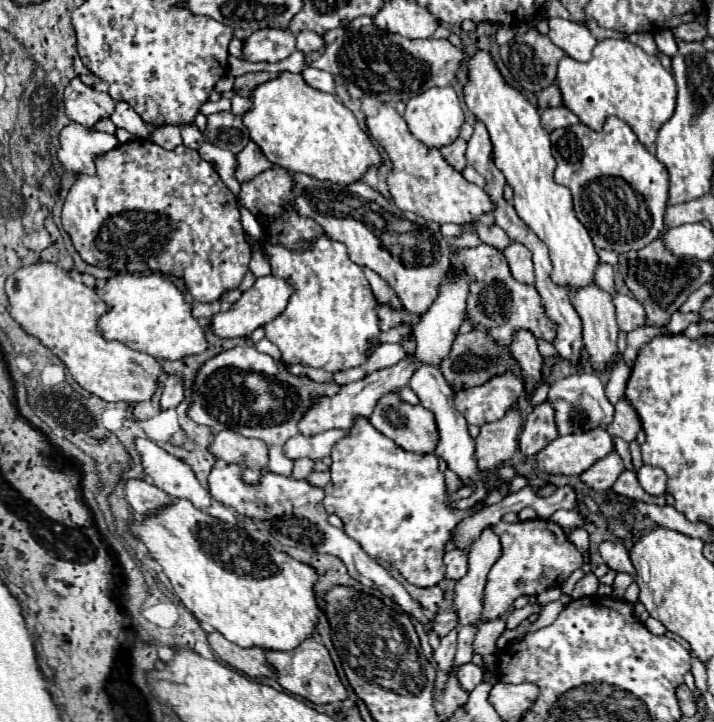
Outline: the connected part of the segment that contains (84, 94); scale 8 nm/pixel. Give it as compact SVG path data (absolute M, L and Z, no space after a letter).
M73 79L65 87L63 103L67 117L87 129L91 129L97 121L111 117L115 111L115 101L107 93L97 93L79 79Z

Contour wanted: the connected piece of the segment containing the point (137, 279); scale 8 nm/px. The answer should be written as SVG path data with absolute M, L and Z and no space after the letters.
M121 273L99 287L97 295L107 305L111 305L111 311L99 321L99 327L107 341L119 341L135 351L153 355L155 359L163 361L199 355L207 349L203 327L191 315L191 305L185 301L185 295L161 275Z

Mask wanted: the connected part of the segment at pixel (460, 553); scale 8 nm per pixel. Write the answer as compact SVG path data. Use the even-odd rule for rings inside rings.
M453 549L445 553L445 567L447 579L461 579L467 573L467 553L463 549Z

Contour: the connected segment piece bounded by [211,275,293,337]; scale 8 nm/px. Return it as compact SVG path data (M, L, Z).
M267 275L267 277L255 279L253 287L247 289L241 295L241 299L231 305L229 311L217 313L213 317L211 327L213 327L215 335L219 335L219 337L249 337L257 327L267 325L271 319L279 317L285 311L289 299L291 299L291 291L293 291L291 283L287 283L287 279L279 279L277 275Z

